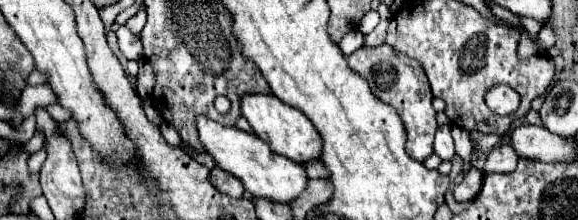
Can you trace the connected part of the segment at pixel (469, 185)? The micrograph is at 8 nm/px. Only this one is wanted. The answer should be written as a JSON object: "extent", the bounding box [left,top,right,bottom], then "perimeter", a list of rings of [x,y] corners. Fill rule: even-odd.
{"extent":[453,172,483,202],"perimeter":[[[467,172],[463,182],[453,190],[453,196],[457,202],[471,202],[479,190],[481,190],[481,182],[483,182],[483,176],[481,172]]]}

